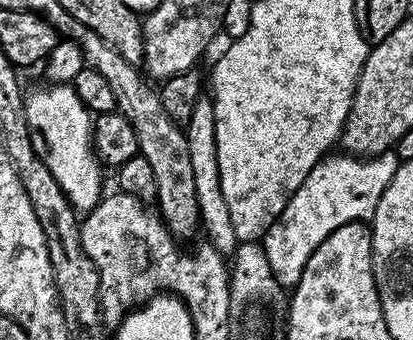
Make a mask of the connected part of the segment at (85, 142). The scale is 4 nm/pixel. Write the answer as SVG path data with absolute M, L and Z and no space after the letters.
M46 83L43 89L26 93L26 118L28 135L32 135L32 147L36 155L52 171L56 183L66 193L70 206L85 215L98 206L104 196L102 190L103 166L94 151L94 126L90 110L80 103L73 84Z

